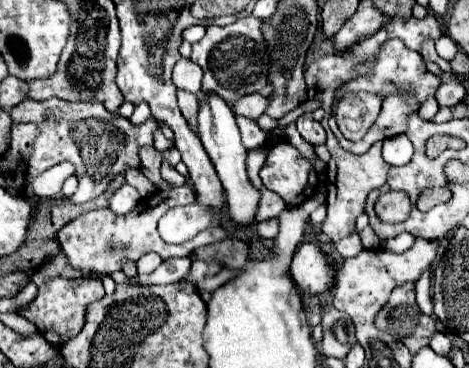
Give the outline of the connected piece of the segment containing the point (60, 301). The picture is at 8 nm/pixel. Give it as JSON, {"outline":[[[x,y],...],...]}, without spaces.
{"outline":[[[85,276],[77,279],[63,279],[55,277],[51,281],[45,281],[39,285],[37,297],[27,305],[25,311],[17,311],[25,319],[37,325],[39,333],[55,347],[61,347],[69,339],[81,333],[81,327],[85,325],[85,311],[87,305],[93,301],[99,301],[103,297],[103,284],[99,277]]]}

